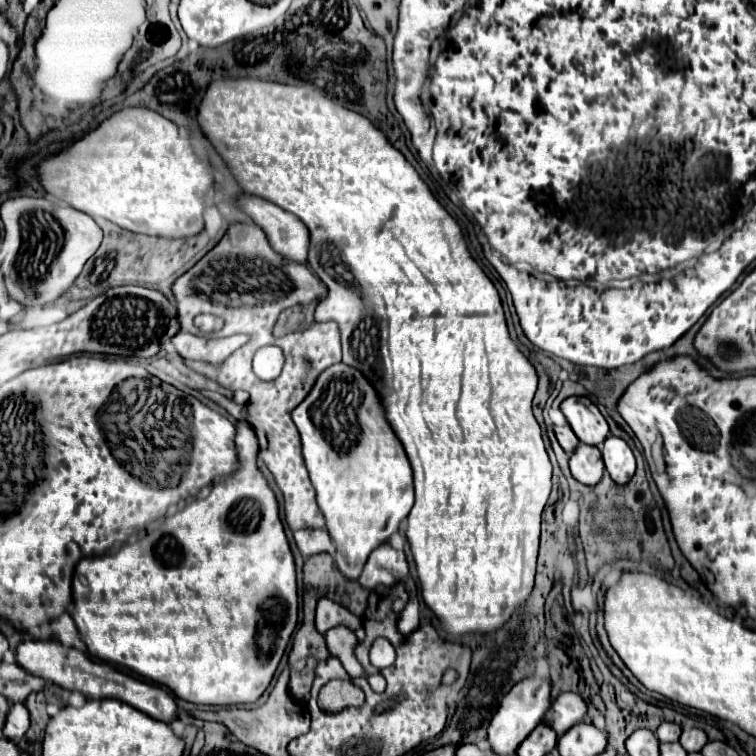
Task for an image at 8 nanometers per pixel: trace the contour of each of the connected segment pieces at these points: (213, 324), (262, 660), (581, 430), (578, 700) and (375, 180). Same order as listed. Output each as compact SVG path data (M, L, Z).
M198 315L194 319L194 325L202 333L212 333L212 331L220 331L224 327L224 321L220 317L214 317L214 315Z
M246 421L238 423L238 435L236 435L238 455L240 455L240 469L226 479L224 485L214 485L210 495L204 499L194 499L190 505L186 505L182 511L176 511L172 517L166 517L164 523L148 531L148 535L136 543L122 545L122 549L114 555L102 555L102 557L84 557L74 571L72 581L72 593L74 603L70 607L70 615L88 647L88 653L98 657L106 663L116 663L122 667L128 667L136 671L142 677L148 677L164 687L168 687L178 699L196 703L196 705L240 705L240 703L256 703L262 693L268 689L278 663L286 651L286 645L290 641L290 635L294 627L298 625L299 595L294 569L294 557L288 545L288 539L284 535L284 525L278 515L278 503L268 487L264 475L256 467L256 455L258 455L258 441L252 431L252 427Z
M568 397L560 405L576 437L586 445L600 445L608 437L608 423L588 397Z
M562 693L548 709L546 723L560 735L564 735L572 725L580 723L586 715L586 703L578 693Z
M220 79L212 81L204 93L204 99L198 107L198 125L204 137L212 143L214 151L222 157L232 177L238 181L244 193L252 193L272 201L284 211L294 213L304 221L310 231L308 245L308 265L310 269L326 283L328 297L318 303L314 319L316 321L336 321L340 339L342 339L342 361L358 371L364 371L368 381L376 385L376 391L382 397L386 407L386 417L402 441L406 455L414 469L414 487L416 503L408 515L408 541L414 553L418 579L422 583L422 597L426 605L440 619L442 627L452 635L460 637L462 633L472 631L496 631L512 617L512 611L524 599L528 599L536 573L536 555L538 555L538 537L540 537L540 515L550 495L550 477L552 465L544 449L540 435L540 425L532 415L532 399L538 385L538 375L532 363L522 355L516 343L510 339L504 309L498 297L496 287L472 259L464 233L456 219L436 201L428 185L422 181L418 171L406 161L406 157L394 149L382 131L378 131L364 115L354 113L318 91L298 85L282 85L260 79Z

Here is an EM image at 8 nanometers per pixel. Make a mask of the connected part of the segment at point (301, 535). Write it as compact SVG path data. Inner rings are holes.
M298 529L294 531L294 539L298 549L302 551L304 559L308 559L308 555L320 553L320 551L328 551L330 555L334 555L334 541L330 537L330 533L326 529Z

